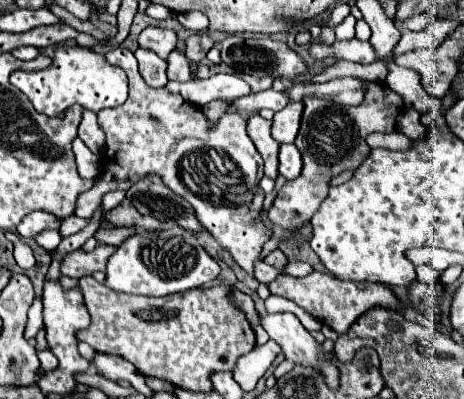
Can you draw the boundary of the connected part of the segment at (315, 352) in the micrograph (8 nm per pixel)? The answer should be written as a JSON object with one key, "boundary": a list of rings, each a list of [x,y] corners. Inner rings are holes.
{"boundary":[[[263,314],[259,324],[265,328],[269,338],[281,346],[287,360],[293,360],[295,364],[313,366],[321,358],[321,348],[317,346],[313,336],[303,328],[295,314]]]}

